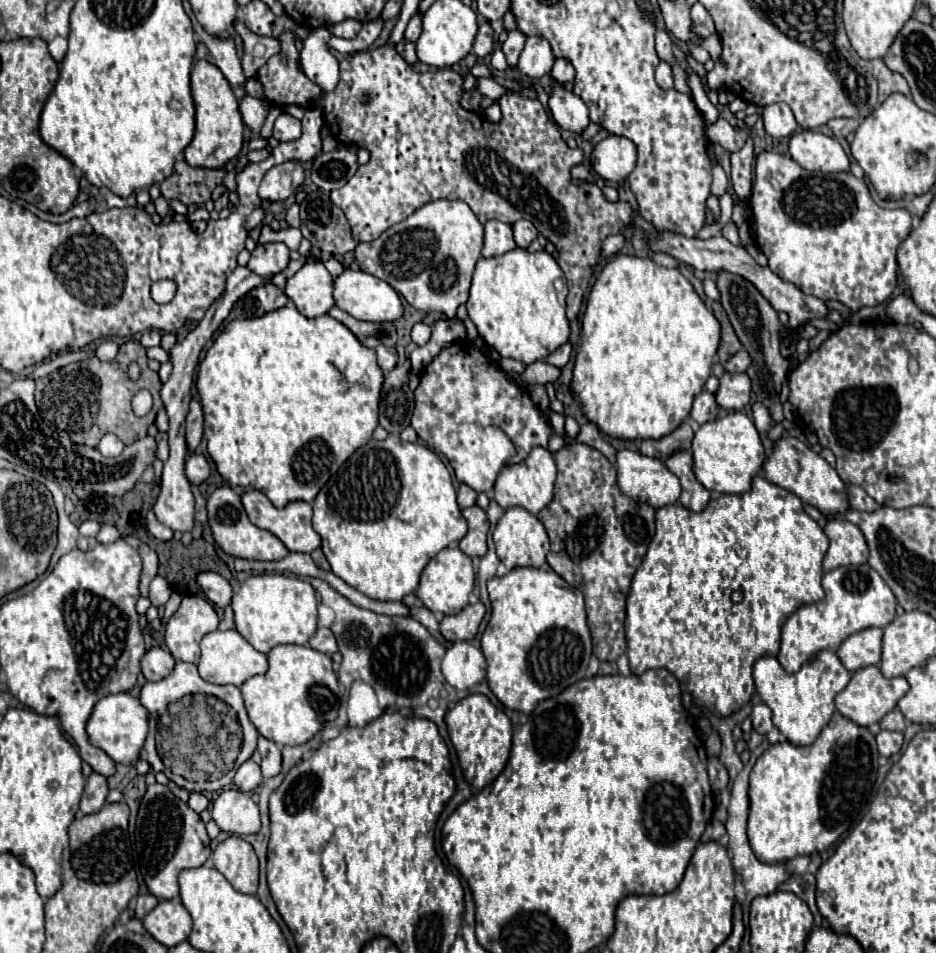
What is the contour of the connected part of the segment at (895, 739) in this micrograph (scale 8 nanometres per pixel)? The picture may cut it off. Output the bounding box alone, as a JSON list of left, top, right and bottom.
[877,730,903,756]

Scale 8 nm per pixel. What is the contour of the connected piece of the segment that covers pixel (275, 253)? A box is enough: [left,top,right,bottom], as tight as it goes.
[247,242,289,276]

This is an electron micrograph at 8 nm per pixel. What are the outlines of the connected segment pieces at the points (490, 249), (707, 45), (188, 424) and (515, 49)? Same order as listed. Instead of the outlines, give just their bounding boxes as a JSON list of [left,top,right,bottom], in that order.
[[483,220,515,256],[701,34,722,60],[185,398,203,452],[503,30,525,68]]

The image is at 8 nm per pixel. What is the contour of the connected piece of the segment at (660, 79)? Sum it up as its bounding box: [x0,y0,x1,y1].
[655,62,673,88]

